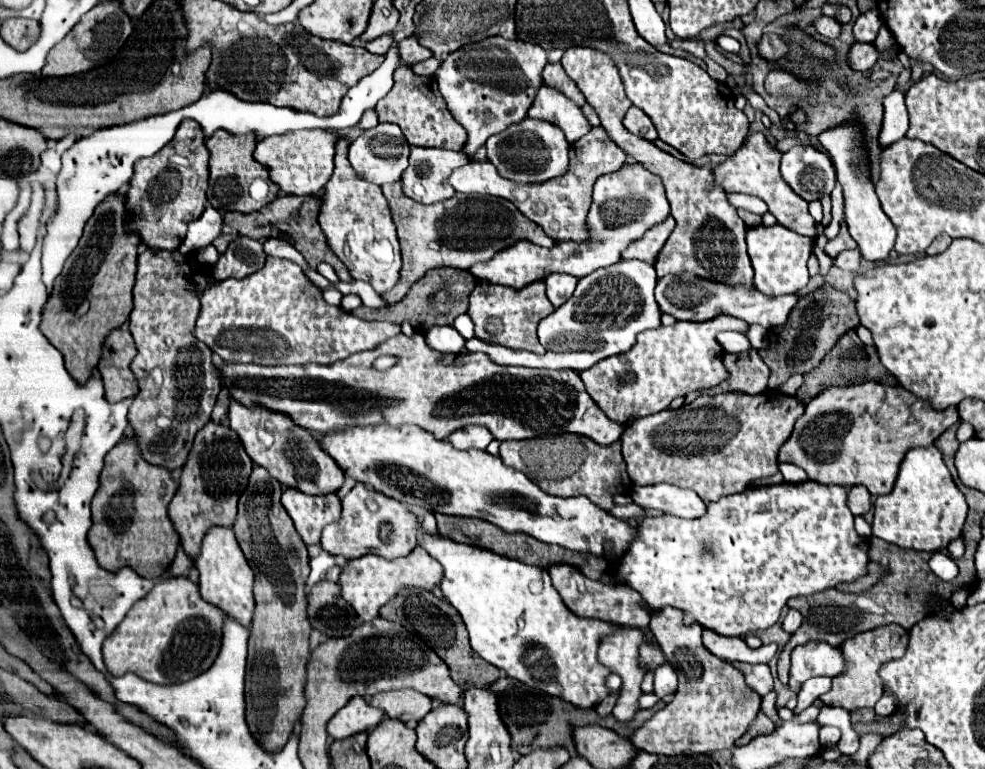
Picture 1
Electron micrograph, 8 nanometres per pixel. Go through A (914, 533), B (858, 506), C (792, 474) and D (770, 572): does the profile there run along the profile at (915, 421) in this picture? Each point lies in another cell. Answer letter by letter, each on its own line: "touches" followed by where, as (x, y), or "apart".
A: touches (900, 467)
B: touches (865, 487)
C: touches (798, 466)
D: touches (828, 483)

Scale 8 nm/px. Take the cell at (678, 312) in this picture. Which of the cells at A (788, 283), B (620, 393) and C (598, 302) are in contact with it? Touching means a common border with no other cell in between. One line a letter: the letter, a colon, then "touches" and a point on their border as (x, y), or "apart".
A: touches (771, 296)
B: touches (715, 316)
C: touches (655, 298)

